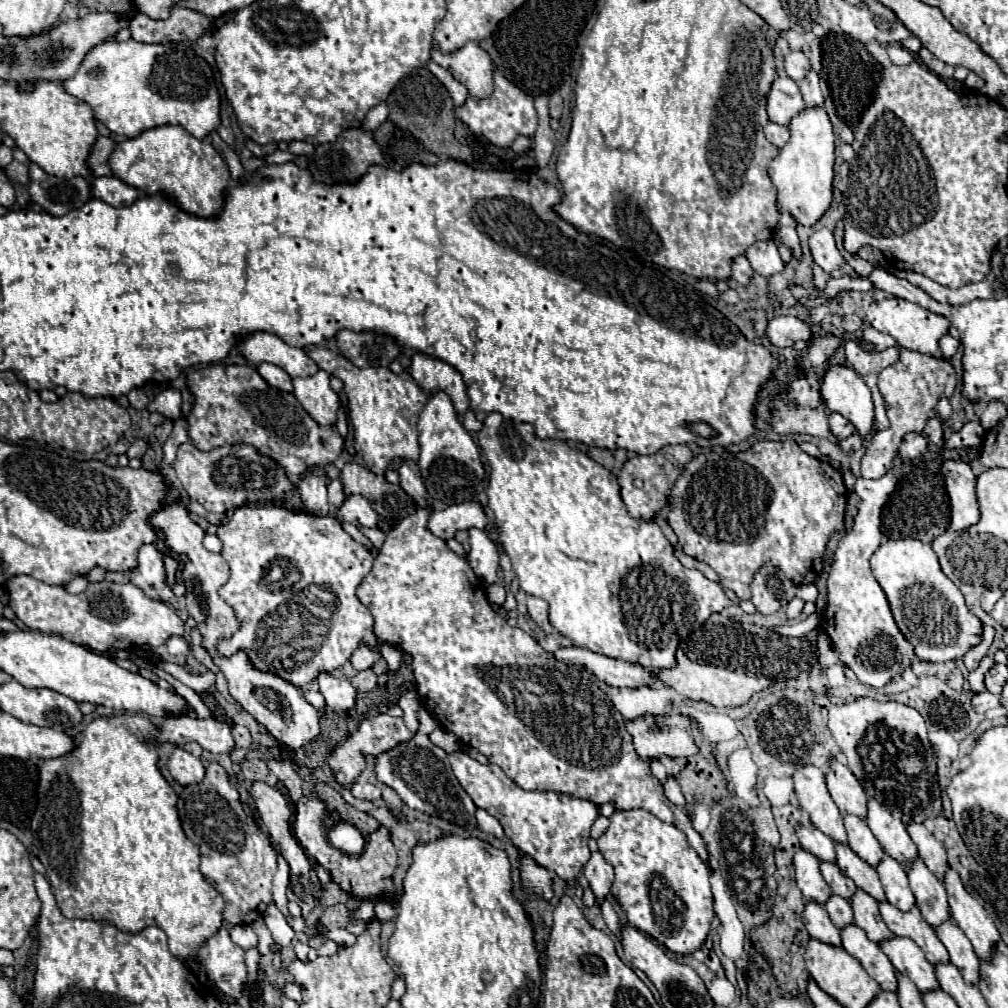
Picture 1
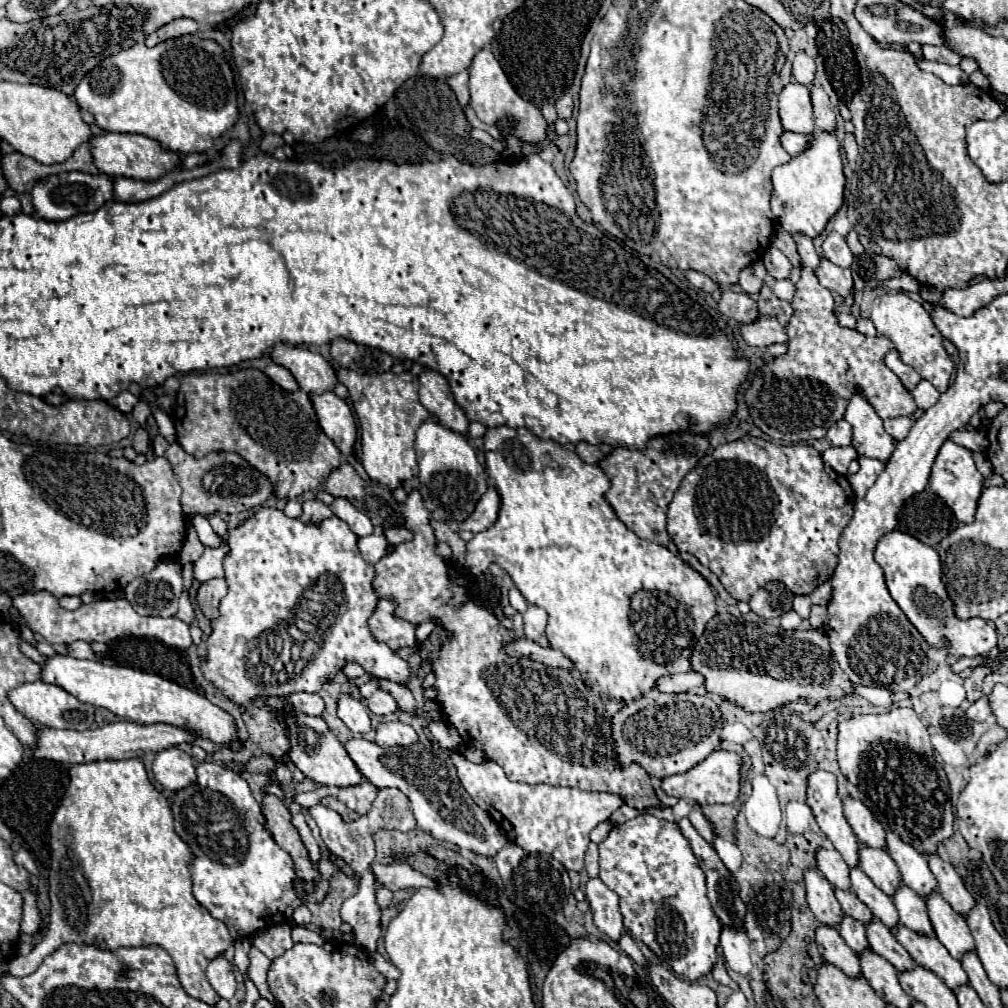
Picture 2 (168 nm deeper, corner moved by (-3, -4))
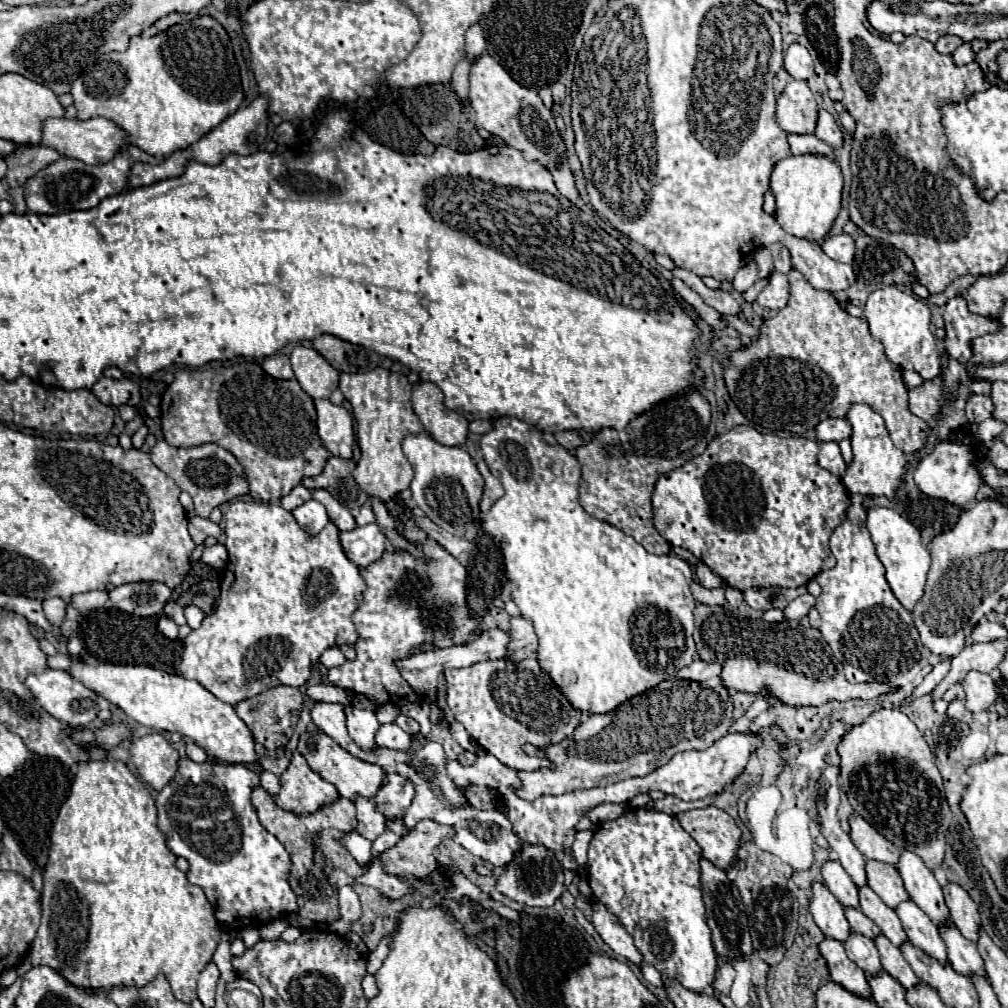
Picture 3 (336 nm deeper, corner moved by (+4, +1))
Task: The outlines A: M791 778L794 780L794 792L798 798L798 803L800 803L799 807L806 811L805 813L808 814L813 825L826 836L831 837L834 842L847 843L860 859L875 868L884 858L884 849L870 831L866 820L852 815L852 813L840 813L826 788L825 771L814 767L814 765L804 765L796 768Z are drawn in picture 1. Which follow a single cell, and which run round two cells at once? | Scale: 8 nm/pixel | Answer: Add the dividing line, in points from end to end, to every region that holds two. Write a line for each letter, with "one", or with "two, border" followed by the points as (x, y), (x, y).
A: two, border (843, 814), (842, 822), (847, 842)

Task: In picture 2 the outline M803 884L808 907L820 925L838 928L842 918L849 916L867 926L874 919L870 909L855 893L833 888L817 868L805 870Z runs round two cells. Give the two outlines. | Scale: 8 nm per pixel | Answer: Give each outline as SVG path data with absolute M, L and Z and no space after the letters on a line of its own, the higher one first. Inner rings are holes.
M813 868L805 870L803 884L806 887L808 907L817 917L820 925L838 928L842 918L846 915L839 900L835 898L831 883L817 868Z
M834 888L834 893L846 916L852 917L864 926L874 919L870 909L851 890L844 891Z

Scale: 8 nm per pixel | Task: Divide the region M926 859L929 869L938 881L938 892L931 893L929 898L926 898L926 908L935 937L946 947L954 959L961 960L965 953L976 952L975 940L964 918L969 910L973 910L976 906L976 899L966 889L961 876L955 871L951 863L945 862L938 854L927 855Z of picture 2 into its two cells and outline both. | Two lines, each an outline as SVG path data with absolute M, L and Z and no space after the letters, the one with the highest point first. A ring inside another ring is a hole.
M938 854L927 855L929 869L938 881L938 892L941 897L951 905L955 913L966 917L969 910L976 906L976 899L969 893L963 884L959 873L955 871L951 863L945 862Z
M939 892L929 894L926 908L936 939L954 959L961 960L965 953L976 952L976 943L966 919L955 913Z

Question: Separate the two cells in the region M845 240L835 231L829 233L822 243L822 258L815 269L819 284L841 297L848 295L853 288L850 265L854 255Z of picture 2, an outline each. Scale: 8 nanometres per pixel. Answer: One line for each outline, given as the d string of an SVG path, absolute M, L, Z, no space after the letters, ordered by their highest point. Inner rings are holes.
M835 231L829 233L822 243L822 258L829 259L840 267L850 268L850 265L853 264L854 255L845 240L845 237L841 237Z
M820 258L820 263L815 269L819 284L833 293L838 293L841 297L848 295L853 288L851 272L851 268L840 267L824 258Z

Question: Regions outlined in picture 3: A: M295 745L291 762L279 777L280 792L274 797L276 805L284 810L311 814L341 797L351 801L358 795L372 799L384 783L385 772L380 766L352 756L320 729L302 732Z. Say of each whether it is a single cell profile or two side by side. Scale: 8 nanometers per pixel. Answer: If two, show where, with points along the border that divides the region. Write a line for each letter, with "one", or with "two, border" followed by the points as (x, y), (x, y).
A: two, border (295, 753), (297, 752), (313, 771), (329, 781), (341, 796)

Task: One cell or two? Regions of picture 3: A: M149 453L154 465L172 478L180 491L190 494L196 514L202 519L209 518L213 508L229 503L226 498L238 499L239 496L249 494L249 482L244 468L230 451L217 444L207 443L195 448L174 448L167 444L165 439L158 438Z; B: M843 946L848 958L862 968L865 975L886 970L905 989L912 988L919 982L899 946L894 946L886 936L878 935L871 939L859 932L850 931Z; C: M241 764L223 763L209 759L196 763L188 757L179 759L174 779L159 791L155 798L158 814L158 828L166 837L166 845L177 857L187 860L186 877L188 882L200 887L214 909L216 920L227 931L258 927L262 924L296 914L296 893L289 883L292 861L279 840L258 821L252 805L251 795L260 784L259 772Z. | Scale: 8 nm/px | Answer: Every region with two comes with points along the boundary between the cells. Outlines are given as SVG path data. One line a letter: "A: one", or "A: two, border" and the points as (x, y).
A: one
B: two, border (873, 938), (879, 962), (883, 968)
C: one

